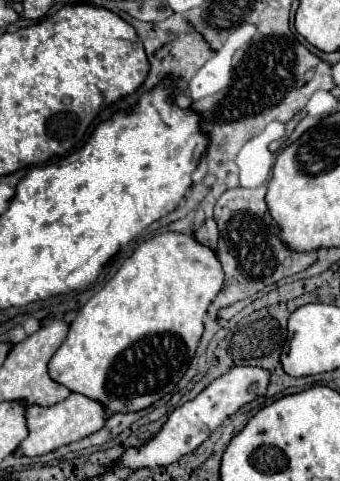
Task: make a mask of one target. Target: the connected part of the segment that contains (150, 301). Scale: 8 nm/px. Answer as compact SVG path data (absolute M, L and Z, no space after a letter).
M160 233L146 239L118 269L118 273L78 311L66 341L48 363L50 377L74 393L100 401L112 413L140 411L172 393L186 373L204 331L204 315L224 283L224 269L216 253L194 235Z

